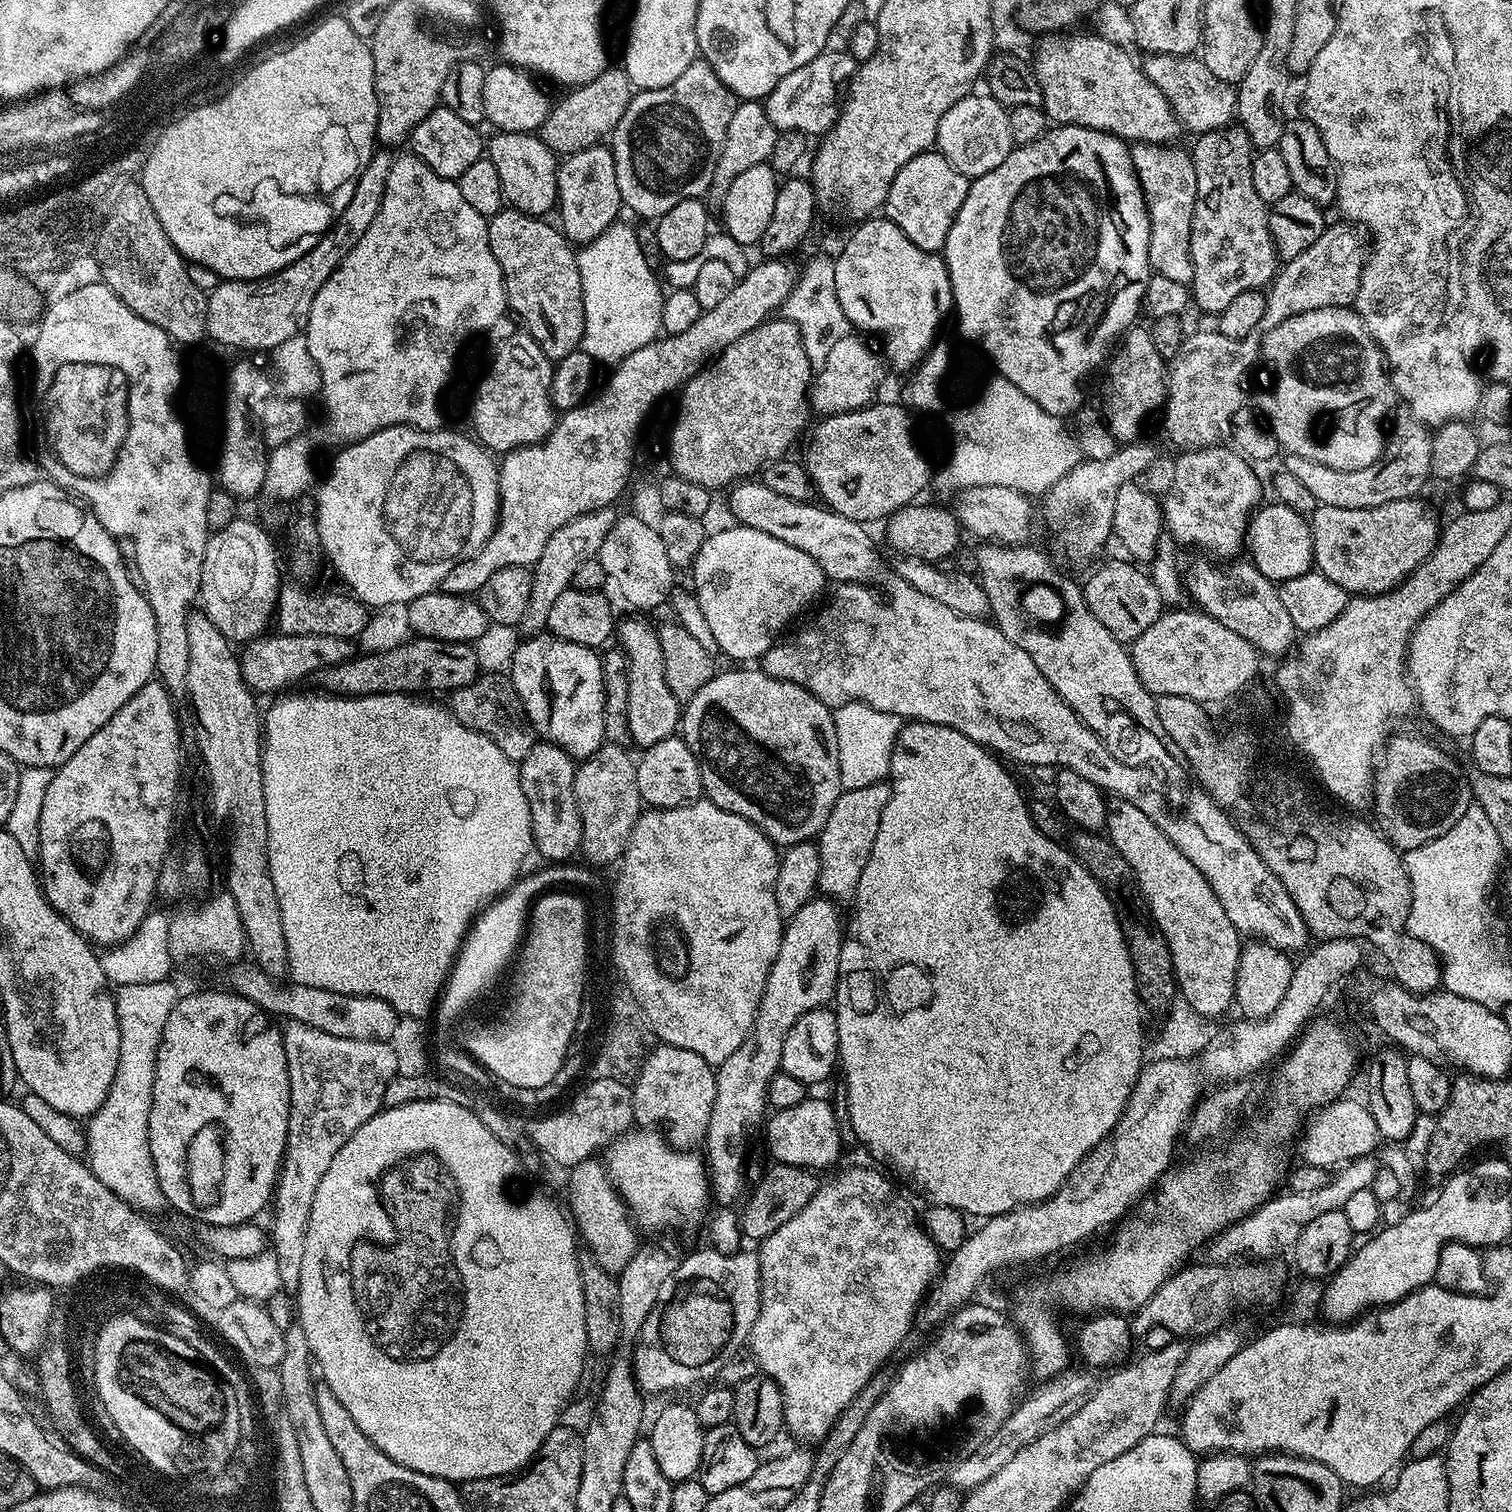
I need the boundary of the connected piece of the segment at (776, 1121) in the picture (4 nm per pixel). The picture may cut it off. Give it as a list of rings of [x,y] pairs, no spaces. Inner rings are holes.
[[[805,1098],[798,1102],[798,1106],[775,1109],[767,1117],[763,1132],[768,1139],[768,1152],[773,1156],[771,1159],[778,1164],[821,1170],[830,1167],[839,1158],[842,1149],[842,1141],[836,1129],[835,1107],[824,1100]]]

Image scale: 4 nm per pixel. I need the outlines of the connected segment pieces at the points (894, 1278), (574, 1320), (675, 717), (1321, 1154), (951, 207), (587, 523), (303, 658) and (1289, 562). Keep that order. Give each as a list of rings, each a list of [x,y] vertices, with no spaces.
[[[848,1168],[845,1172],[840,1172],[832,1181],[821,1183],[820,1188],[814,1194],[814,1198],[810,1198],[810,1202],[806,1202],[806,1206],[802,1210],[798,1210],[798,1214],[794,1214],[794,1218],[790,1218],[790,1222],[786,1222],[785,1225],[780,1226],[774,1234],[770,1234],[766,1239],[759,1241],[758,1255],[760,1258],[760,1309],[758,1310],[758,1318],[754,1322],[752,1332],[748,1335],[747,1347],[750,1349],[750,1354],[756,1359],[757,1369],[763,1375],[768,1376],[778,1386],[778,1390],[782,1390],[782,1402],[784,1403],[784,1426],[787,1435],[792,1435],[794,1439],[801,1440],[801,1445],[804,1446],[816,1446],[824,1440],[828,1434],[828,1431],[834,1426],[835,1420],[842,1414],[844,1410],[854,1401],[855,1396],[868,1382],[870,1382],[873,1375],[880,1371],[881,1367],[889,1363],[892,1351],[903,1342],[908,1336],[908,1331],[912,1328],[912,1320],[917,1319],[918,1313],[921,1309],[921,1305],[925,1301],[925,1297],[928,1295],[932,1286],[936,1283],[938,1277],[942,1272],[942,1253],[940,1247],[934,1243],[929,1237],[927,1232],[918,1223],[918,1216],[912,1213],[912,1208],[903,1200],[902,1197],[896,1193],[896,1188],[883,1176],[880,1172],[875,1172],[872,1168]]]
[[[445,1100],[410,1102],[406,1106],[394,1106],[375,1112],[362,1126],[358,1126],[358,1130],[354,1130],[346,1146],[342,1146],[342,1150],[334,1154],[334,1162],[330,1162],[326,1174],[322,1174],[322,1182],[318,1182],[318,1190],[314,1190],[314,1206],[310,1206],[310,1222],[306,1230],[306,1255],[302,1258],[300,1291],[294,1296],[295,1303],[298,1305],[298,1321],[306,1332],[311,1359],[315,1367],[317,1369],[320,1367],[320,1372],[324,1375],[323,1387],[329,1388],[334,1398],[342,1402],[346,1414],[354,1418],[354,1426],[358,1426],[358,1430],[362,1430],[362,1434],[366,1434],[366,1438],[370,1438],[370,1442],[374,1442],[374,1446],[378,1446],[378,1450],[382,1450],[386,1458],[410,1470],[418,1470],[427,1476],[437,1476],[439,1480],[453,1482],[490,1478],[491,1476],[511,1476],[519,1472],[521,1468],[525,1468],[536,1457],[536,1451],[540,1449],[542,1442],[546,1442],[550,1430],[554,1430],[561,1423],[560,1415],[563,1414],[568,1399],[575,1394],[576,1387],[580,1384],[580,1375],[584,1372],[584,1356],[589,1355],[586,1342],[586,1302],[582,1302],[578,1236],[569,1217],[563,1211],[560,1213],[542,1193],[535,1192],[524,1181],[524,1176],[520,1173],[519,1162],[521,1161],[517,1153],[507,1148],[498,1138],[494,1138],[490,1130],[486,1130],[486,1126],[475,1111],[471,1112],[470,1109],[464,1107],[463,1103],[455,1104]]]
[[[632,616],[615,625],[614,640],[621,652],[628,660],[628,701],[626,702],[626,714],[628,715],[628,734],[631,743],[637,744],[640,750],[654,746],[654,742],[662,742],[665,738],[677,731],[682,715],[682,704],[676,700],[666,684],[665,663],[662,662],[662,642],[658,642],[658,634],[653,625]]]
[[[1341,1098],[1325,1104],[1311,1117],[1305,1128],[1299,1133],[1300,1160],[1310,1166],[1318,1166],[1325,1170],[1336,1170],[1341,1166],[1363,1156],[1372,1156],[1375,1148],[1382,1144],[1378,1125],[1374,1122],[1374,1114],[1370,1114],[1367,1103]]]
[[[923,152],[898,170],[882,209],[883,215],[892,220],[914,246],[939,253],[946,242],[946,234],[950,234],[950,226],[954,226],[958,210],[962,210],[962,202],[966,202],[969,183],[969,177],[954,170],[941,152]]]
[[[609,506],[596,512],[575,516],[573,520],[566,522],[566,526],[562,526],[562,530],[554,530],[554,534],[550,534],[550,542],[546,542],[546,546],[542,549],[542,558],[538,558],[538,562],[530,568],[532,573],[530,602],[526,602],[526,614],[518,625],[519,631],[524,631],[525,637],[531,638],[547,629],[550,610],[554,607],[554,602],[558,602],[558,594],[572,587],[574,570],[578,570],[582,562],[597,559],[603,539],[615,526],[618,517],[616,510],[615,507]]]
[[[265,634],[249,640],[239,649],[238,661],[240,664],[240,677],[252,689],[253,693],[278,692],[288,688],[299,680],[315,677],[323,668],[335,664],[345,664],[353,659],[353,641],[347,636],[327,636],[326,634]]]
[[[1279,502],[1271,503],[1265,503],[1257,508],[1249,519],[1246,548],[1247,551],[1252,551],[1251,563],[1256,565],[1266,579],[1273,582],[1298,578],[1302,574],[1313,571],[1314,542],[1311,523],[1294,510],[1290,510],[1290,506]]]

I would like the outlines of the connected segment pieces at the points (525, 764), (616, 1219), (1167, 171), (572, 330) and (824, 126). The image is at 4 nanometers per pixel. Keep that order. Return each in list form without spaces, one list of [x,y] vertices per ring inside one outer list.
[[[538,742],[526,754],[526,758],[519,761],[520,781],[522,782],[522,794],[526,794],[528,805],[530,806],[530,818],[532,819],[532,842],[535,851],[541,852],[548,862],[568,862],[572,855],[580,852],[582,842],[582,822],[580,821],[580,811],[576,805],[576,795],[574,794],[574,778],[578,767],[577,761],[572,759],[566,750],[562,750],[557,744]]]
[[[599,1159],[578,1162],[571,1167],[567,1176],[569,1208],[567,1211],[583,1247],[592,1255],[594,1262],[602,1266],[602,1270],[606,1270],[611,1276],[619,1277],[620,1272],[626,1270],[626,1266],[630,1266],[630,1258],[634,1258],[638,1247],[638,1239],[636,1240],[638,1229],[627,1204],[612,1185],[608,1169]]]
[[[1133,143],[1129,152],[1150,218],[1148,257],[1152,271],[1188,286],[1194,278],[1194,262],[1190,258],[1190,226],[1197,200],[1197,178],[1191,155],[1187,151],[1174,149],[1172,146]]]
[[[505,207],[488,220],[488,245],[490,250],[494,250],[494,258],[504,275],[504,293],[511,315],[513,312],[524,323],[525,330],[532,335],[531,343],[544,353],[545,358],[558,362],[581,347],[584,339],[584,299],[577,253],[559,227],[548,222],[544,218],[528,216],[514,207]]]
[[[846,51],[820,52],[804,66],[782,78],[764,100],[764,110],[777,131],[801,132],[807,136],[822,136],[836,123],[839,116],[838,78],[851,79],[858,63]]]

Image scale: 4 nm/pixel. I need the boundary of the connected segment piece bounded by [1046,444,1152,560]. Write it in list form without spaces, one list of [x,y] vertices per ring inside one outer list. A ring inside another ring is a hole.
[[[1128,444],[1117,447],[1110,458],[1088,460],[1062,478],[1046,493],[1048,528],[1057,532],[1056,540],[1072,560],[1092,560],[1113,539],[1114,502],[1118,490],[1140,475],[1152,464],[1152,448],[1148,444]]]

